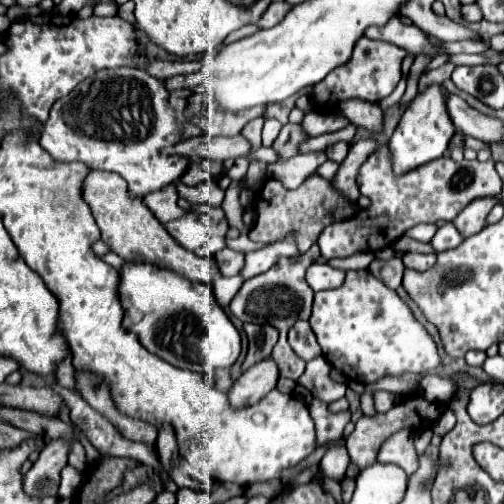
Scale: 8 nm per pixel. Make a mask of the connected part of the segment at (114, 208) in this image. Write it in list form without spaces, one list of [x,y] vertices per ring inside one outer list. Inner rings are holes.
[[[90,170],[82,184],[82,198],[92,208],[92,214],[102,234],[100,240],[110,248],[110,252],[116,252],[120,258],[150,262],[158,268],[168,268],[176,274],[182,274],[192,282],[198,280],[212,284],[214,278],[218,278],[214,258],[200,258],[194,252],[188,252],[186,248],[176,244],[176,240],[172,240],[172,236],[166,232],[166,228],[156,220],[156,216],[146,208],[142,200],[140,204],[136,204],[136,200],[128,200],[128,186],[124,184],[122,176],[102,170]]]

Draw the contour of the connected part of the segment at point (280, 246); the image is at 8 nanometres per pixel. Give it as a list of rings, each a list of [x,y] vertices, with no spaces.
[[[288,236],[286,240],[282,242],[272,242],[268,248],[264,250],[256,250],[256,252],[248,252],[246,254],[246,260],[244,260],[244,268],[240,270],[240,276],[244,280],[252,278],[252,276],[258,276],[262,272],[266,272],[272,264],[276,264],[276,260],[280,256],[298,256],[298,248],[292,240],[292,236]]]

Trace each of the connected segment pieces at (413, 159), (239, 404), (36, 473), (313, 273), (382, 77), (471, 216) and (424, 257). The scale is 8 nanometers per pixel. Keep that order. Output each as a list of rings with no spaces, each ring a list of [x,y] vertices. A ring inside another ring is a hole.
[[[432,84],[424,92],[420,92],[406,112],[402,114],[392,138],[390,138],[390,148],[392,148],[392,160],[394,160],[394,172],[404,174],[410,172],[412,168],[418,168],[430,160],[436,160],[444,154],[452,134],[456,132],[448,108],[446,108],[446,90],[444,86]]]
[[[268,358],[262,360],[260,364],[252,366],[246,370],[228,390],[228,402],[232,408],[246,408],[262,400],[264,394],[276,388],[278,382],[278,368],[276,364]]]
[[[66,438],[50,440],[30,472],[24,476],[24,490],[28,490],[30,496],[56,496],[60,472],[68,464],[68,454],[70,442]]]
[[[312,264],[312,268],[308,268],[306,272],[306,280],[314,292],[338,288],[344,284],[344,278],[346,278],[346,272],[336,270],[328,264]]]
[[[366,36],[360,38],[356,48],[354,48],[352,60],[348,64],[336,68],[336,70],[332,70],[322,82],[312,86],[310,98],[312,98],[314,110],[324,112],[324,114],[338,114],[340,102],[346,102],[346,100],[352,100],[352,98],[366,100],[366,102],[372,102],[372,104],[380,102],[400,82],[400,78],[402,78],[402,60],[406,58],[406,54],[408,52],[404,48],[396,46],[396,44],[382,42],[382,40],[370,40]]]
[[[474,200],[472,204],[468,204],[468,208],[464,208],[464,212],[460,212],[460,216],[454,220],[458,232],[464,238],[478,234],[486,226],[486,216],[492,210],[494,202],[496,200]]]
[[[406,252],[404,258],[402,258],[402,262],[410,270],[424,272],[424,270],[428,270],[436,262],[436,256],[434,254],[414,254],[414,252]]]

